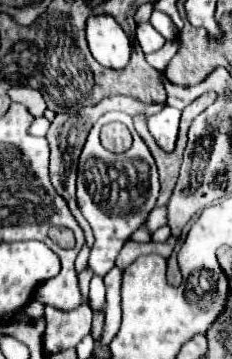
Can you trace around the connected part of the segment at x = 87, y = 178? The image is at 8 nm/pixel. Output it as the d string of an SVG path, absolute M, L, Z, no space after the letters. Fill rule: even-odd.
M110 112L102 116L90 130L90 140L82 148L80 162L78 162L78 192L76 192L78 208L82 210L84 218L88 220L96 236L96 242L90 250L90 262L88 262L94 274L104 276L114 266L114 260L120 248L126 244L128 236L144 224L148 212L154 208L158 190L160 190L160 184L158 184L158 172L156 172L154 158L148 146L144 144L144 140L136 134L132 126L132 118L124 112ZM112 120L124 122L130 128L132 138L134 138L132 148L122 154L114 154L106 150L98 138L100 126Z

